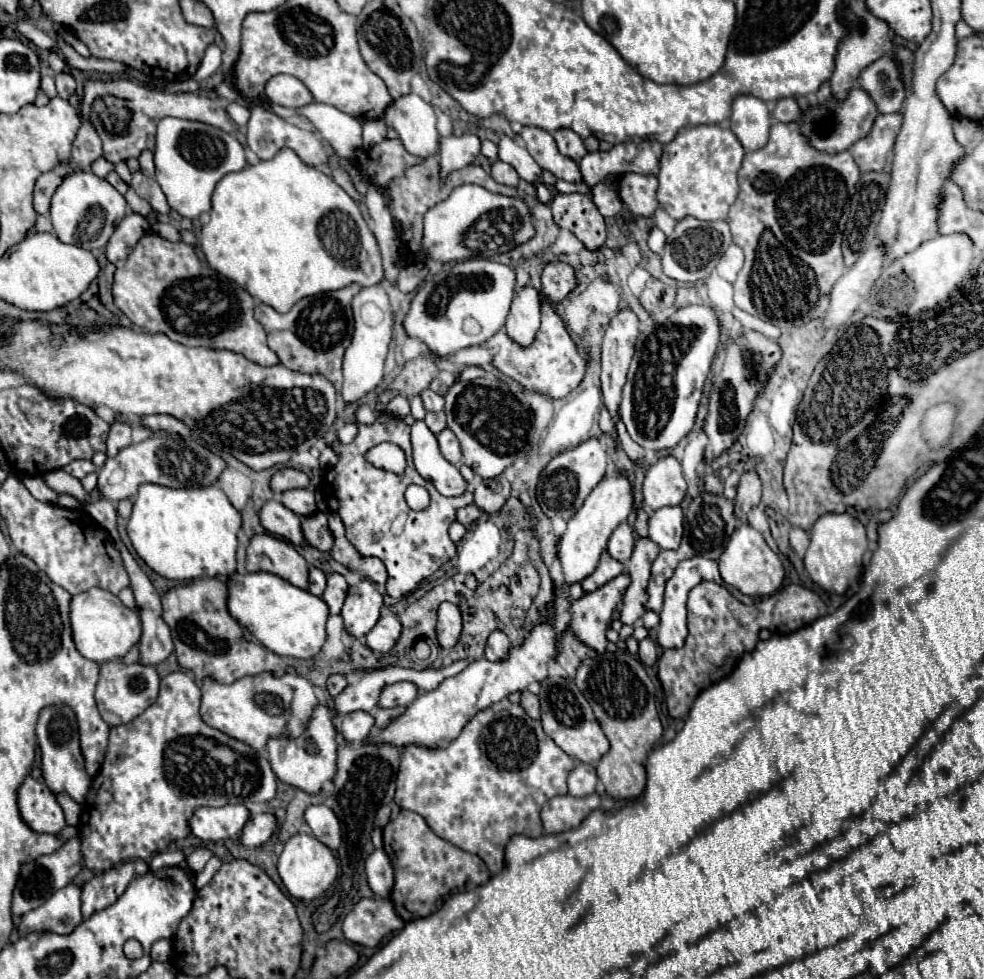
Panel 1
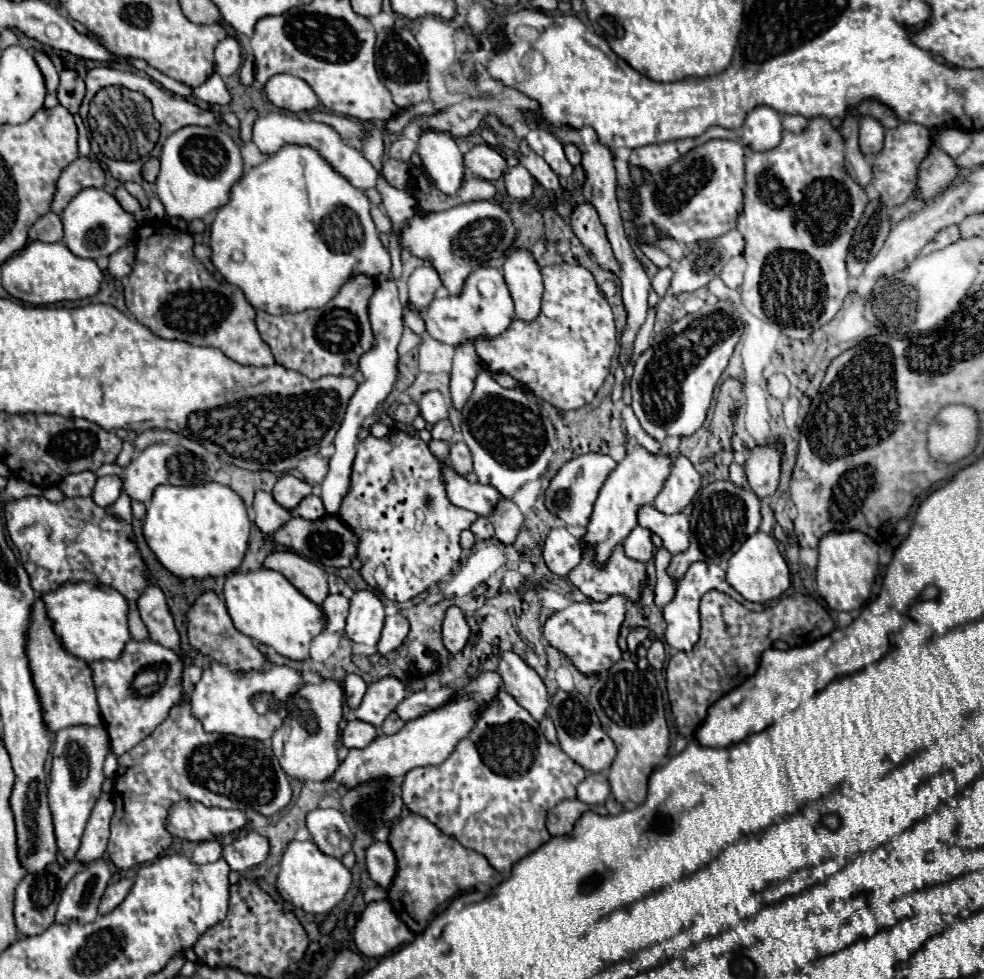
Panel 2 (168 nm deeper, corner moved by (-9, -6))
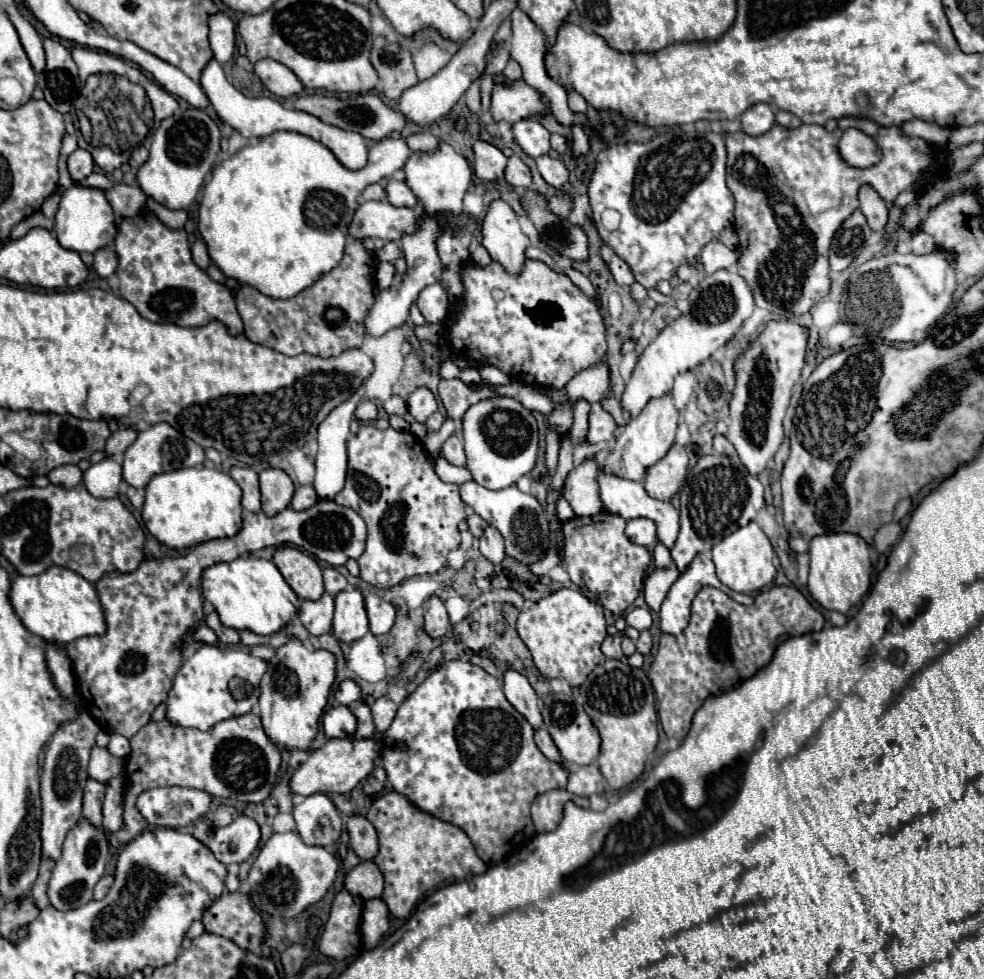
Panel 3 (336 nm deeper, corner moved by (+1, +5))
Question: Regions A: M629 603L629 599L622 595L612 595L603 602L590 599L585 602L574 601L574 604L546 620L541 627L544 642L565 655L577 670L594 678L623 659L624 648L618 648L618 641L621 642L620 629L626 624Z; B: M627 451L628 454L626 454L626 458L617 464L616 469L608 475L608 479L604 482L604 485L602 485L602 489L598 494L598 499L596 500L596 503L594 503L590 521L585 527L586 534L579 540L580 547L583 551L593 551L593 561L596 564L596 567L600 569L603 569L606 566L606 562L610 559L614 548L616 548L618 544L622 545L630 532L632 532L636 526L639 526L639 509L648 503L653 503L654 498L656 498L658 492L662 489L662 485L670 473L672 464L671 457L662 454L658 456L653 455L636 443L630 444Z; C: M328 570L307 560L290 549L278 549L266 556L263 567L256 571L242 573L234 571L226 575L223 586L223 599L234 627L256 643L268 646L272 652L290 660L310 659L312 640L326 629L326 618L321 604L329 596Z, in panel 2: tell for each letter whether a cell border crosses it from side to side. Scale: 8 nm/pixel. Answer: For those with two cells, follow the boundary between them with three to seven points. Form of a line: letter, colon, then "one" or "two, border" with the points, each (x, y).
A: one
B: one
C: two, border (262, 567), (279, 571), (309, 599), (320, 605)

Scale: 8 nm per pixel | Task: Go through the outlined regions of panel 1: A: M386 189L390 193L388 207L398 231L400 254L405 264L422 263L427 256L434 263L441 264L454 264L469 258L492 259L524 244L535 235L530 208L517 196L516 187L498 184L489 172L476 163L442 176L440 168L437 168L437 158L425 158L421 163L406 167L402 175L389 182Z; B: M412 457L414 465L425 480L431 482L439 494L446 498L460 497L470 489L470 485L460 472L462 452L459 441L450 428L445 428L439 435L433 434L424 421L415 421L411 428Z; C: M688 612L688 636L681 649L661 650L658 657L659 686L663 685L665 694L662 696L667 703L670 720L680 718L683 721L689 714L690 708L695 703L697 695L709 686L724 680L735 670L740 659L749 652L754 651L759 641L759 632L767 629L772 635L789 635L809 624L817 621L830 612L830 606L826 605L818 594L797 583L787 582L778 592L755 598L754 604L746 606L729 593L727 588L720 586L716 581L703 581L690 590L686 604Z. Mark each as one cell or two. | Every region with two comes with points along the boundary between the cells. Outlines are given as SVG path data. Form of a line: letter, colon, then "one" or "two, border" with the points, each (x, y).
A: two, border (517, 197), (496, 193), (478, 184), (458, 185), (423, 216), (420, 242), (428, 255)
B: two, border (436, 435), (435, 439), (440, 453), (458, 466)
C: one

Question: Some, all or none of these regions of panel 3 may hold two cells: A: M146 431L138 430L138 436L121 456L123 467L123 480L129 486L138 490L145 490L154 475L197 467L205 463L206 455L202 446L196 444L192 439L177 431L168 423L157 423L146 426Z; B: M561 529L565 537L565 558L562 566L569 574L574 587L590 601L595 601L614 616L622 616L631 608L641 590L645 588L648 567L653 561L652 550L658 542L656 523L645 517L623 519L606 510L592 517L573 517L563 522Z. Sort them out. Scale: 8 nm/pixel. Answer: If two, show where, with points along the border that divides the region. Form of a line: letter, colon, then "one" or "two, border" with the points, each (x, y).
A: one
B: two, border (627, 520), (624, 530), (625, 534), (632, 541), (646, 546), (651, 551)

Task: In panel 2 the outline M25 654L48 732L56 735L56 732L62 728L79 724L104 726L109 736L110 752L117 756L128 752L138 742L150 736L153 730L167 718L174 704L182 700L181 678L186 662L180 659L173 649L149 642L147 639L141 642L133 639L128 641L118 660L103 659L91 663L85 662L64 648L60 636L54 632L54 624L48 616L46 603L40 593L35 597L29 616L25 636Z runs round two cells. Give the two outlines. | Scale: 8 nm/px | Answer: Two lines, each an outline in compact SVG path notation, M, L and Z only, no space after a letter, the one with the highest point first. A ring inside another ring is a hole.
M40 593L35 597L29 616L25 654L38 701L40 701L42 718L50 734L56 735L56 732L62 728L79 724L104 726L89 662L66 651L60 636L54 632L54 624L48 616L46 603Z
M129 640L118 660L89 663L94 687L109 736L110 752L120 756L150 736L167 718L174 704L182 700L181 678L186 662L173 649L149 642Z

